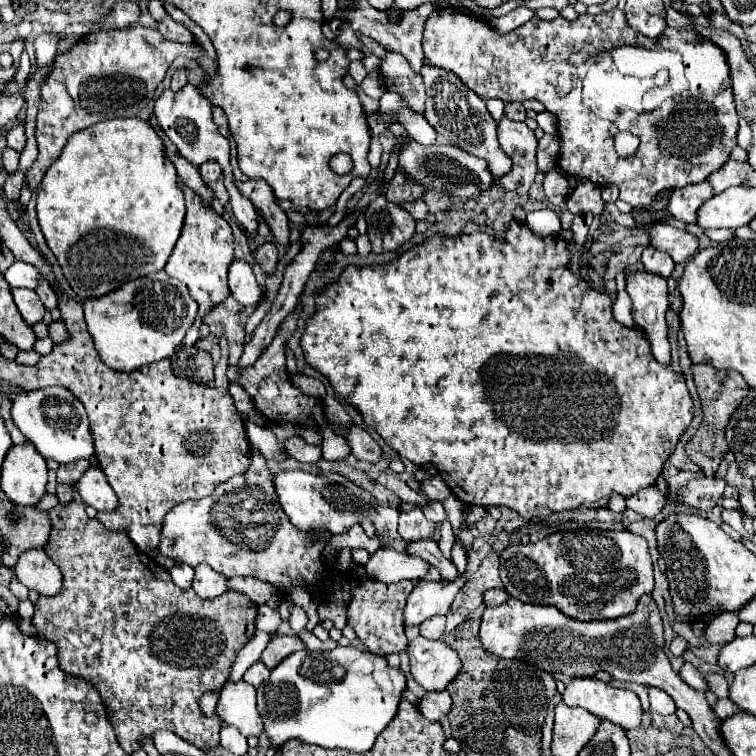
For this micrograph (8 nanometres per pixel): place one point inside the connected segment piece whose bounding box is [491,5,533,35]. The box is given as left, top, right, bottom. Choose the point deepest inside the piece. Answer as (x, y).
(521, 15)

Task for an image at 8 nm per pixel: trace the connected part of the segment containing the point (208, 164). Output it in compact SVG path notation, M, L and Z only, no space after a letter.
M205 161L201 167L199 167L199 171L201 171L201 177L203 177L203 181L209 185L209 183L213 183L213 181L217 181L219 177L221 177L221 167L217 165L217 161Z

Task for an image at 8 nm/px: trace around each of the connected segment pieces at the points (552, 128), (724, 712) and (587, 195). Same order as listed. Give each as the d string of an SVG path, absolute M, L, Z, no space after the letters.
M543 111L537 115L537 123L545 133L557 133L557 121L549 111Z
M719 699L717 705L713 707L713 713L717 713L717 717L721 717L721 719L727 719L735 711L739 711L739 709L735 707L735 703L731 699Z
M589 179L577 181L575 189L571 191L567 199L567 207L571 213L581 213L581 211L591 211L591 213L603 213L605 203L601 199L601 187Z

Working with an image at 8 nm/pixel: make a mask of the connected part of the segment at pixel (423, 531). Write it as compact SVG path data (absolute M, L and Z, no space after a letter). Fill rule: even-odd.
M421 509L401 511L399 515L399 535L405 537L405 541L431 539L433 529L435 529L435 523L427 521Z

